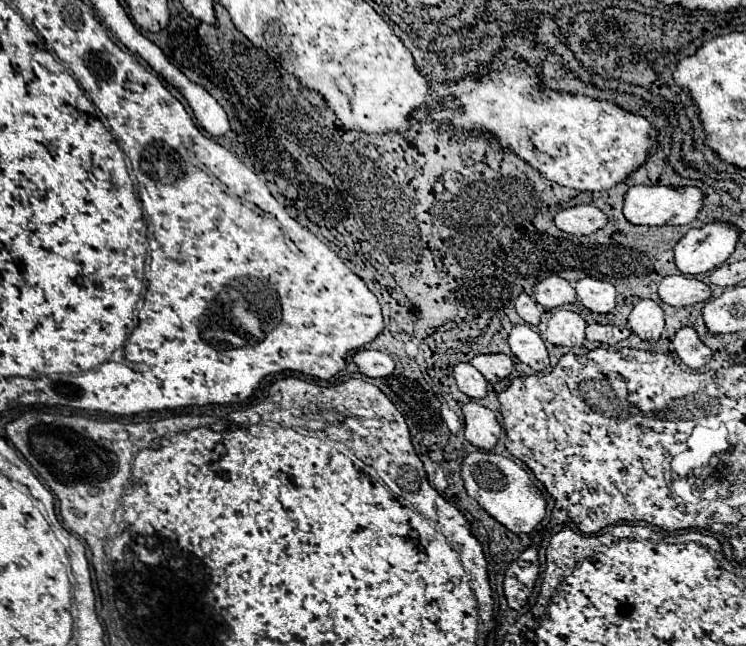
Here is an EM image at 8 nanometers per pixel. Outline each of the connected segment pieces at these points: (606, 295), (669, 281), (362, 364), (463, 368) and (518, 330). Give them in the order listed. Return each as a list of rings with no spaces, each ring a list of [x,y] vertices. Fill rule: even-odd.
[[[581,279],[577,285],[577,297],[583,307],[587,307],[593,313],[611,313],[615,309],[615,287],[607,281],[597,279]]]
[[[671,275],[659,283],[659,299],[671,307],[689,307],[711,297],[711,287],[689,275]]]
[[[361,349],[355,353],[353,359],[355,359],[359,371],[367,377],[387,377],[395,369],[395,363],[389,355],[385,355],[381,351],[373,351],[373,349]]]
[[[457,363],[453,369],[453,377],[457,381],[459,391],[463,391],[467,397],[487,397],[487,381],[471,363]]]
[[[515,325],[513,331],[509,333],[509,345],[513,355],[521,363],[529,365],[533,371],[541,373],[549,367],[549,355],[545,343],[539,337],[539,333],[529,325]]]

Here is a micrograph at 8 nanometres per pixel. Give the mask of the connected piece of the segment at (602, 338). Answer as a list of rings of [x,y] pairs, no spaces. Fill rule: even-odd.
[[[587,325],[587,339],[589,341],[599,341],[603,345],[617,345],[619,341],[627,339],[631,335],[631,331],[627,327],[619,327],[619,325]]]

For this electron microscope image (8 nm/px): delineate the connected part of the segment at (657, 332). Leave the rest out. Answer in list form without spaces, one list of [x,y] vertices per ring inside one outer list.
[[[641,299],[629,313],[627,327],[643,341],[657,341],[663,331],[663,311],[651,299]]]

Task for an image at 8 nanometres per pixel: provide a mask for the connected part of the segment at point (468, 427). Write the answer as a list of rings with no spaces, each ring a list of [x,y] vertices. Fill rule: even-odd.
[[[479,403],[463,405],[465,415],[465,439],[483,451],[491,451],[501,435],[501,427],[495,419],[495,413]]]

